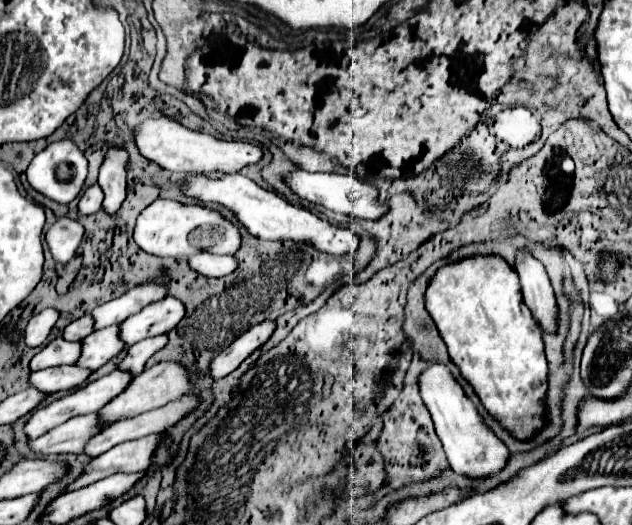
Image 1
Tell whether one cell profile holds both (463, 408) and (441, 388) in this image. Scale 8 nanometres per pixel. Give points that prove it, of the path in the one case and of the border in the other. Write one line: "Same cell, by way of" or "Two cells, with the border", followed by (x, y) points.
Same cell, by way of (452, 400)

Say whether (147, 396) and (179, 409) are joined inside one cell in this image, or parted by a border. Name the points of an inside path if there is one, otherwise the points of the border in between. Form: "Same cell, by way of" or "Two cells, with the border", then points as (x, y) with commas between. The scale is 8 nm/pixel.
Two cells, with the border (108, 424), (133, 418), (138, 414), (142, 414), (142, 412), (161, 408), (174, 400), (178, 400), (183, 395), (194, 392)

